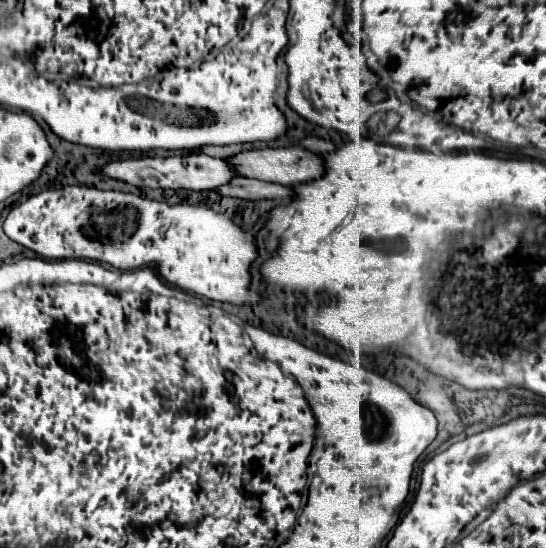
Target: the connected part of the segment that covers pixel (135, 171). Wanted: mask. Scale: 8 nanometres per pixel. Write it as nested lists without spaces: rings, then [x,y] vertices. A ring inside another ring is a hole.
[[[187,154],[187,156],[147,156],[147,158],[133,158],[133,160],[117,160],[109,162],[101,168],[101,174],[113,180],[127,182],[137,188],[173,188],[173,190],[215,190],[227,184],[235,172],[231,166],[221,158],[211,158],[203,154]]]

